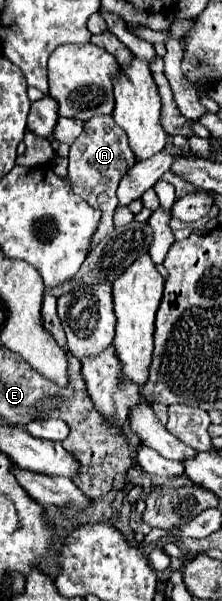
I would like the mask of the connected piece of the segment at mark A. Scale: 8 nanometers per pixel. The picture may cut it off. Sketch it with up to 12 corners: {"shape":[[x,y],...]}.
{"shape":[[113,116],[71,144],[73,192],[103,212],[91,242],[113,230],[119,178],[135,164]]}

